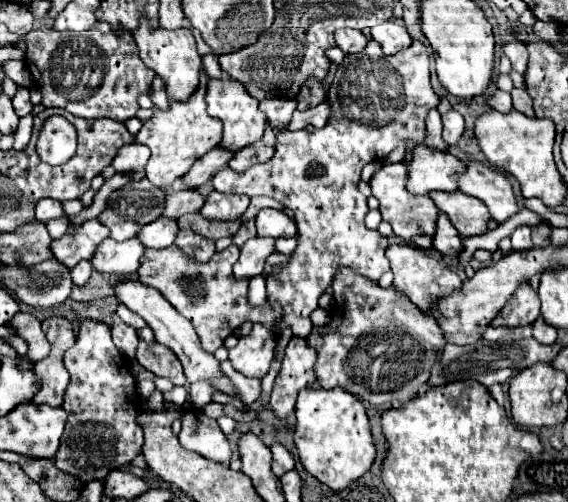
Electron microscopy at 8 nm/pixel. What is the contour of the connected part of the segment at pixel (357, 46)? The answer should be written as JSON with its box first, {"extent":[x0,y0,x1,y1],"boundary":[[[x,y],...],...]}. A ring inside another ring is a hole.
{"extent":[334,28,368,54],"boundary":[[[342,28],[334,36],[336,36],[338,48],[344,50],[346,54],[350,54],[350,52],[362,52],[366,48],[366,44],[368,44],[368,38],[360,30]]]}

